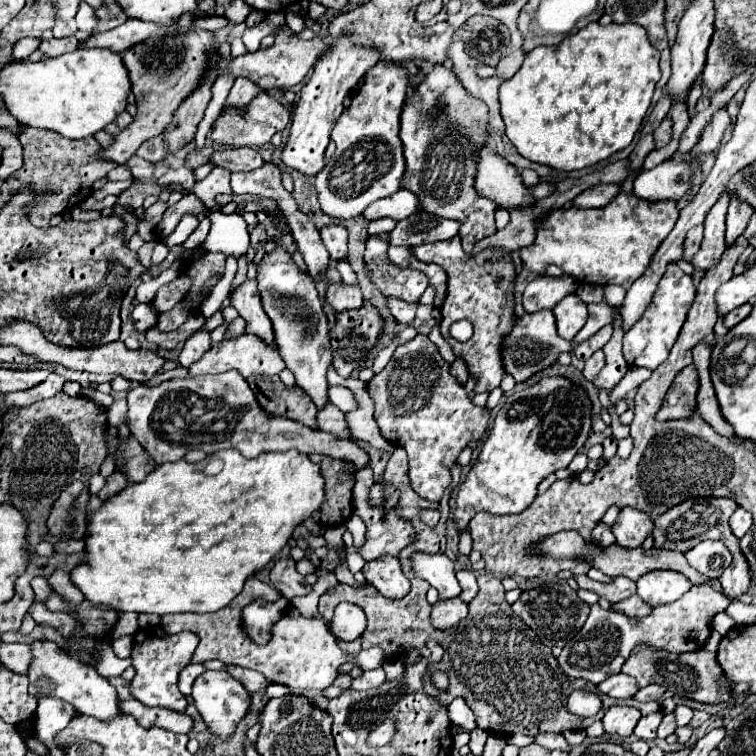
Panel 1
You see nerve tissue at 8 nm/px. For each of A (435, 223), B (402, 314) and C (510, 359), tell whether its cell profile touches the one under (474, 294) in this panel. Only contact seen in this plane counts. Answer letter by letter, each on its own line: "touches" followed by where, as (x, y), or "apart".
A: touches (434, 242)
B: apart
C: touches (501, 342)

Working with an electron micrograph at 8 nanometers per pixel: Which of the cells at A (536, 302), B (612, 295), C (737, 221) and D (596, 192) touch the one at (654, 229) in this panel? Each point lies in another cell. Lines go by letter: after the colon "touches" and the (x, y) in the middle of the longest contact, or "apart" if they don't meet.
A: touches (573, 277)
B: touches (616, 284)
C: apart
D: touches (598, 207)

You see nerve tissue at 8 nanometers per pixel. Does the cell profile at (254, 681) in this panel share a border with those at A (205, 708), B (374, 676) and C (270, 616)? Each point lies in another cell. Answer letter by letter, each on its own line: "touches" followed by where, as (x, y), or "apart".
A: touches (238, 679)
B: apart
C: apart

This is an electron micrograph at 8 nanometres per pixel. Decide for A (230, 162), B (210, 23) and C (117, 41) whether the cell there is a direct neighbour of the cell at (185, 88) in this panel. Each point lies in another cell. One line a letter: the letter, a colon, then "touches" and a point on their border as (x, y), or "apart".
A: apart
B: touches (201, 29)
C: touches (140, 42)

